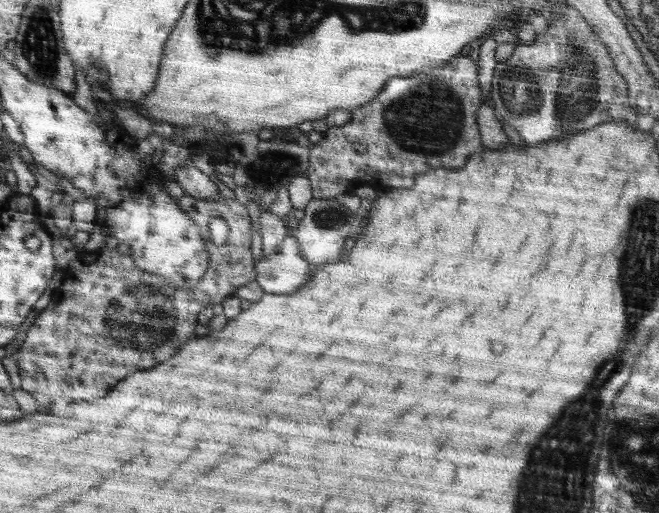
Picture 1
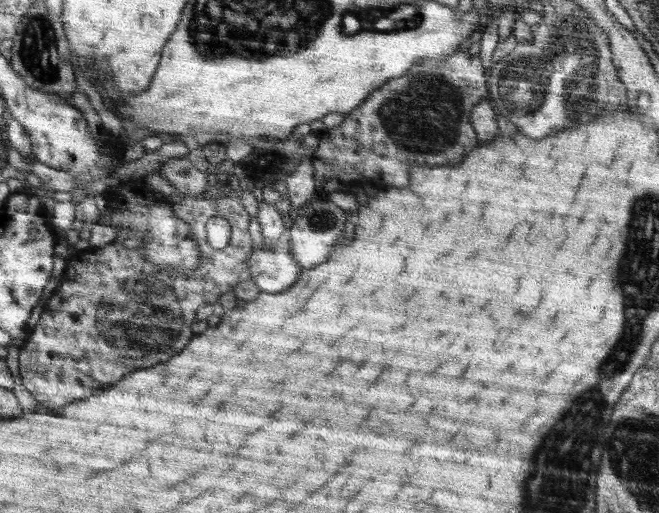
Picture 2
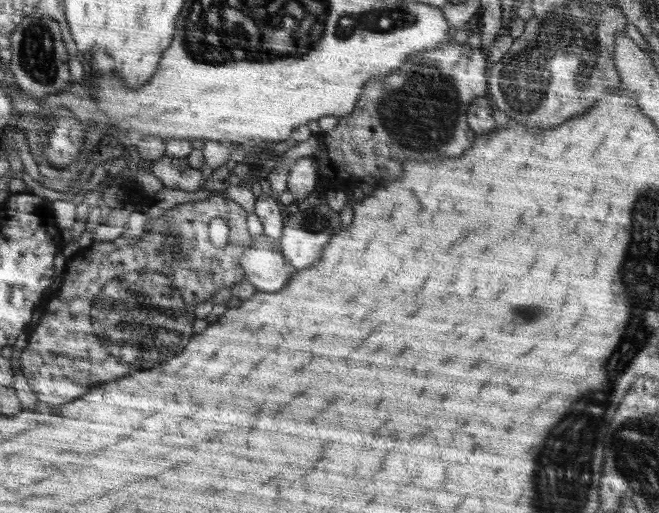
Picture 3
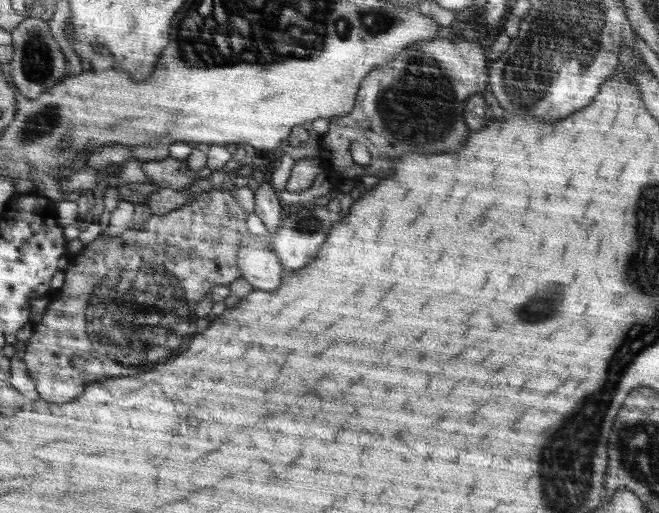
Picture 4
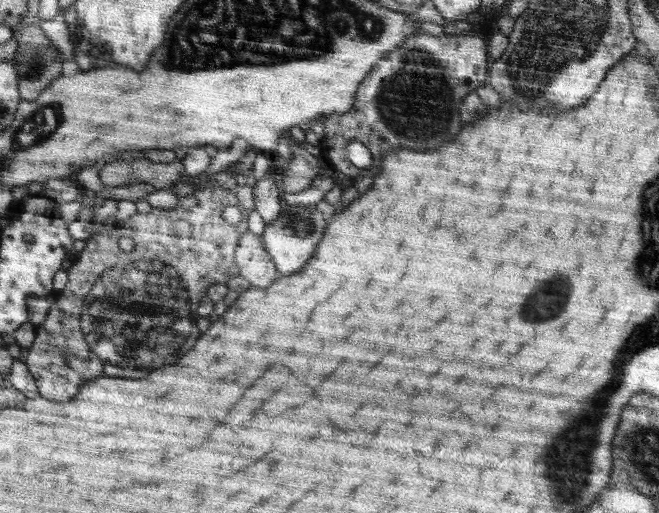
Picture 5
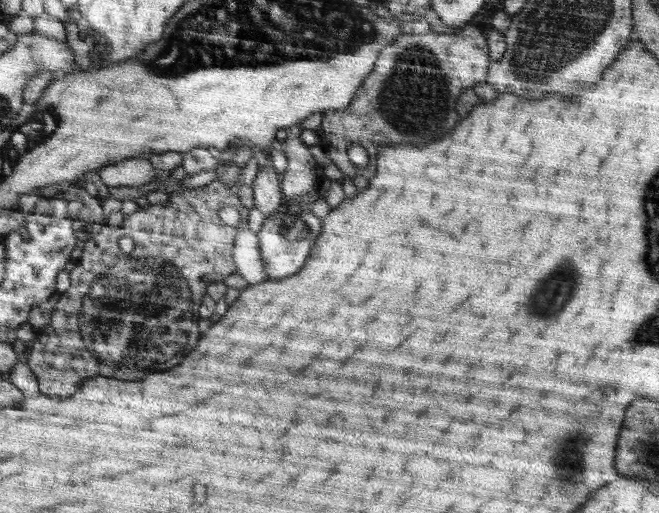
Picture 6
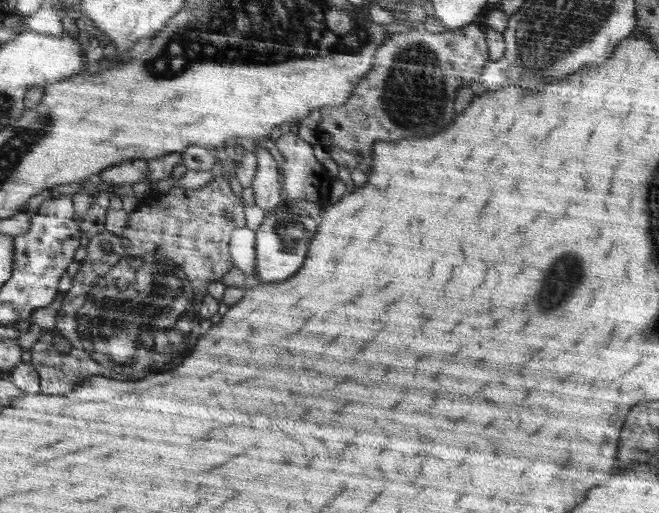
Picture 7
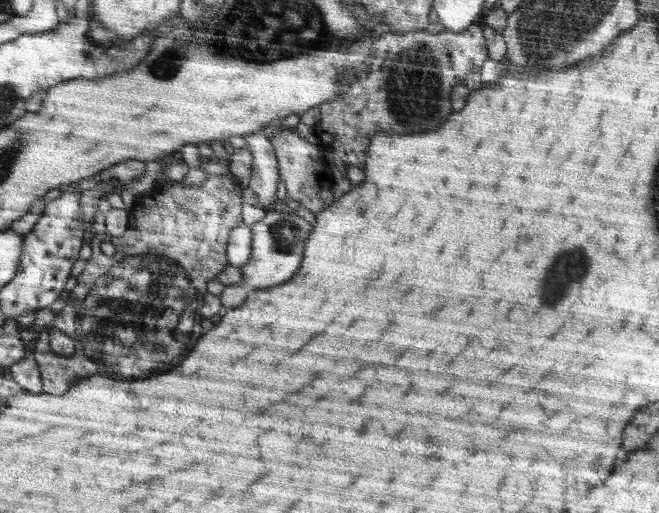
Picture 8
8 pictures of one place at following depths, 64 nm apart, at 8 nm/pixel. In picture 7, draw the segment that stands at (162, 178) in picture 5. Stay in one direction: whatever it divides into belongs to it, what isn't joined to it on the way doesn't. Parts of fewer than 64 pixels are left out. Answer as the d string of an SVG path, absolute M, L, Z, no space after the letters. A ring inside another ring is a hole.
M133 159L130 161L112 165L99 173L103 186L109 188L115 185L138 184L148 178L148 167L150 165L144 159Z

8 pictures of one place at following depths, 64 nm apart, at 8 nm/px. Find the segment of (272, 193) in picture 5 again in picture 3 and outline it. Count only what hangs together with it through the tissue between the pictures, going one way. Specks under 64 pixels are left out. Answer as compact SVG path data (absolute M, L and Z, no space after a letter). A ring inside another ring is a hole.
M257 191L257 200L253 212L262 222L265 241L274 242L282 236L284 219L275 197Z

